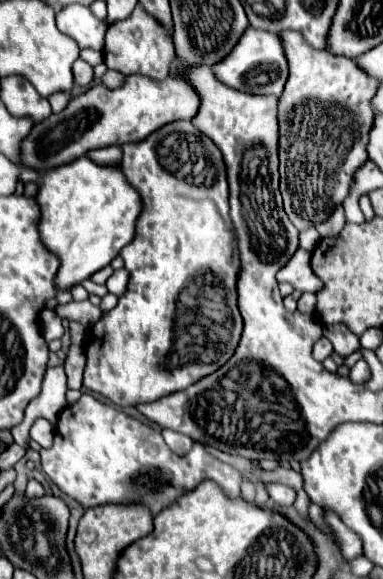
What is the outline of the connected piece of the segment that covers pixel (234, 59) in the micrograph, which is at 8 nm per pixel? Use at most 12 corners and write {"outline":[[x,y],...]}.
{"outline":[[247,28],[213,74],[235,90],[281,96],[281,36]]}

